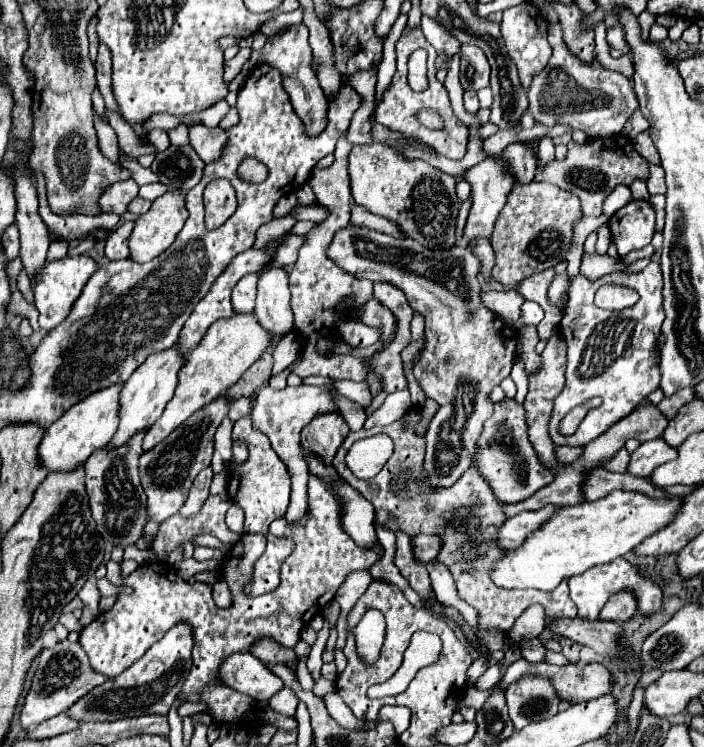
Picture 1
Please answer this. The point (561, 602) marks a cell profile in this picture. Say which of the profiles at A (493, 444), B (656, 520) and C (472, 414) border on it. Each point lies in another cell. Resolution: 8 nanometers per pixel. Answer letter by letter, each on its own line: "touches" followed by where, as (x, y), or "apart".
A: touches (489, 483)
B: touches (518, 588)
C: touches (429, 476)

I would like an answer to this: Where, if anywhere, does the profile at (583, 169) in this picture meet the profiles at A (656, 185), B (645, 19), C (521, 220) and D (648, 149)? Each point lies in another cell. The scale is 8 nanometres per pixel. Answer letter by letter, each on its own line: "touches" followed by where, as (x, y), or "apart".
A: touches (648, 171)
B: apart
C: touches (565, 190)
D: touches (638, 152)

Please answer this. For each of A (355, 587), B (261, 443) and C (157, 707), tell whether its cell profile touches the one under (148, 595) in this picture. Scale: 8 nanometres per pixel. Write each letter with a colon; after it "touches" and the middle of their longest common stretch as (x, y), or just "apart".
A: touches (346, 578)
B: touches (272, 521)
C: touches (156, 642)

